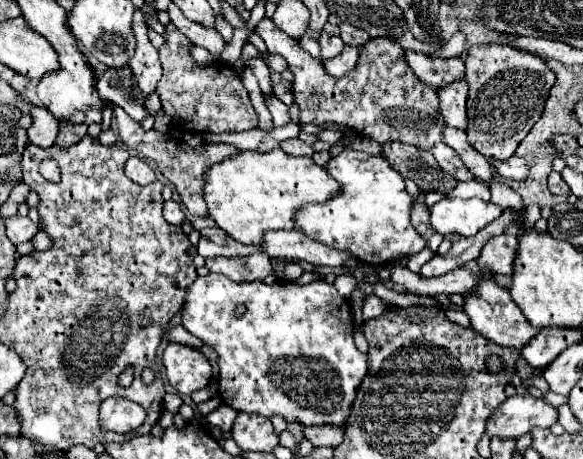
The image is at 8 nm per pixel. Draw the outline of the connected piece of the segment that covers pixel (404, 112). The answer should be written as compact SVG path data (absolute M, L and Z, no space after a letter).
M262 18L262 22L256 26L256 34L266 42L268 52L282 54L288 62L288 68L294 72L292 94L294 102L300 106L302 124L340 120L342 126L350 128L350 132L376 140L378 144L398 140L434 154L438 164L458 180L474 178L462 164L460 156L456 156L456 152L446 148L446 144L440 140L444 120L440 116L440 102L436 94L438 90L430 84L424 84L412 72L410 64L404 60L404 48L398 42L392 42L388 38L370 40L368 44L364 44L364 48L360 48L356 68L348 72L348 76L342 76L342 80L336 80L334 76L328 76L324 72L322 60L312 58L308 52L304 52L298 42L280 32L270 18Z

